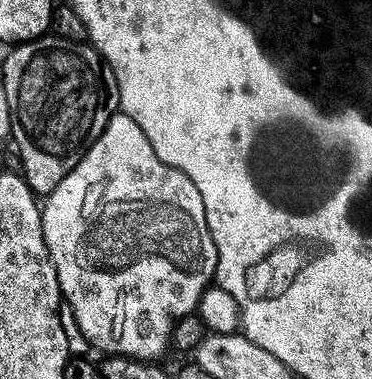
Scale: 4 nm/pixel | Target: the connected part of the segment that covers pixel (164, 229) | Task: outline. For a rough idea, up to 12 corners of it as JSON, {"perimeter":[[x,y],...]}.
{"perimeter":[[123,113],[44,196],[90,348],[160,360],[217,273],[199,189]]}

